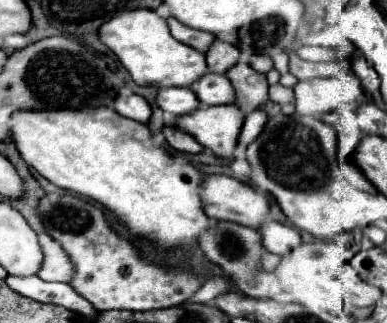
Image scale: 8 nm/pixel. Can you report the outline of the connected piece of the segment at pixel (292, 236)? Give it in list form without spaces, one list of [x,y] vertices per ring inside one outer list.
[[[265,222],[259,228],[259,236],[267,252],[281,254],[281,256],[287,254],[287,250],[293,250],[295,246],[299,246],[299,240],[301,240],[299,230],[295,230],[293,226],[285,226],[281,222]]]

